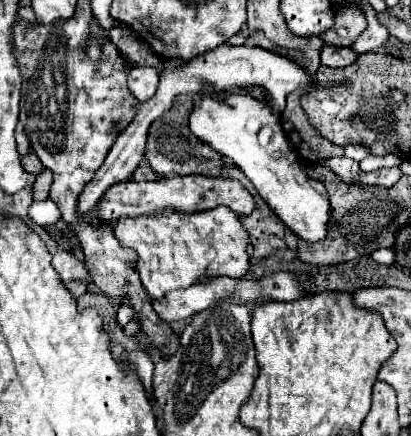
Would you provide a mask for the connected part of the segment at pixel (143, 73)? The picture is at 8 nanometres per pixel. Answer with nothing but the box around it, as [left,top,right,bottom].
[127,68,159,102]

